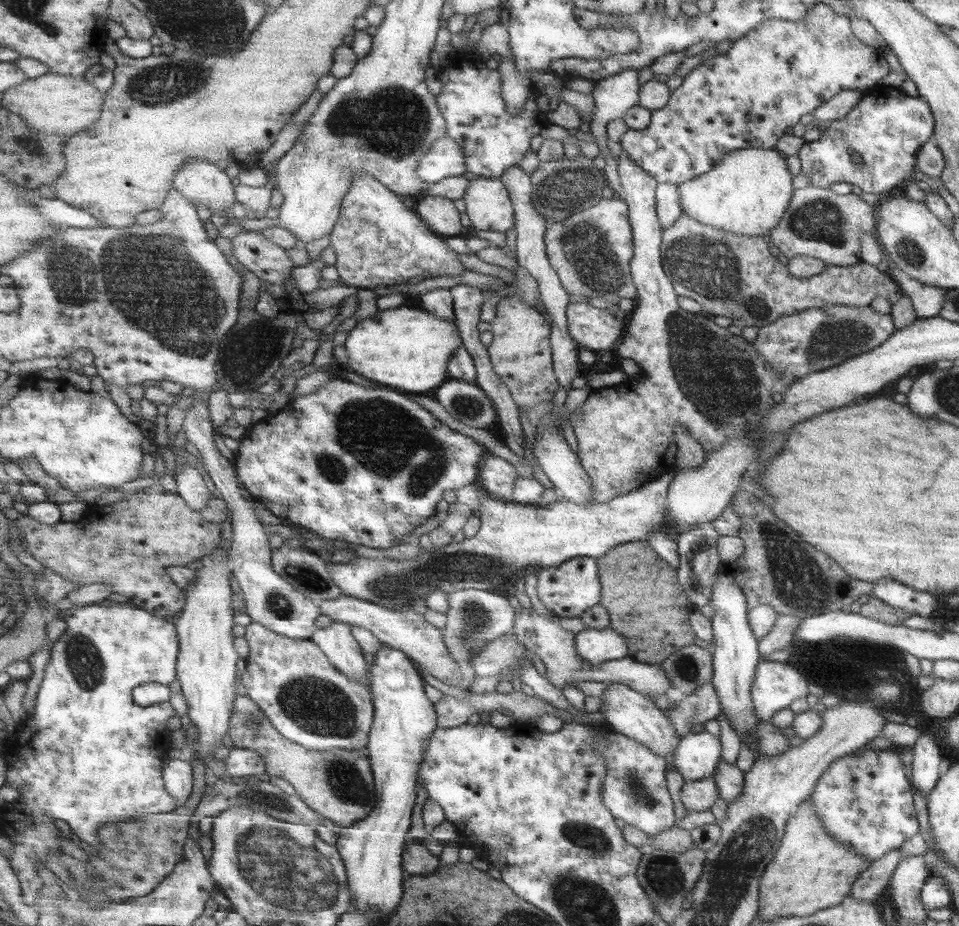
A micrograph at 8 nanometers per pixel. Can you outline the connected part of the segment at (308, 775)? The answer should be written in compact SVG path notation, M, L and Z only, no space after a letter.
M248 695L236 698L229 735L235 747L260 752L264 756L270 777L286 778L312 809L341 828L351 827L367 818L378 803L376 778L366 751L336 748L331 752L317 752L305 748L283 736L271 723L266 712Z

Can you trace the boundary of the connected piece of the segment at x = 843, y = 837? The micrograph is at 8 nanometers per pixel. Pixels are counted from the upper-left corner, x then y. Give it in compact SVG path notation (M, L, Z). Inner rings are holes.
M889 749L865 750L834 760L819 777L811 798L825 830L869 862L918 832L909 781L899 755Z

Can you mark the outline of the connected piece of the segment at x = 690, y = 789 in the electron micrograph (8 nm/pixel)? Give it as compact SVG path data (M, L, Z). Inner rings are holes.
M713 777L684 781L679 791L680 800L686 810L710 810L718 797L717 785Z

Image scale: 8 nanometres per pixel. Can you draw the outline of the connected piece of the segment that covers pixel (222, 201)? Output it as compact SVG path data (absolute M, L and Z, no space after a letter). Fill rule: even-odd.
M194 158L184 164L174 186L197 208L206 206L211 212L222 212L227 218L232 216L231 208L238 202L238 192L231 176L204 158Z

